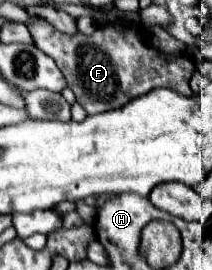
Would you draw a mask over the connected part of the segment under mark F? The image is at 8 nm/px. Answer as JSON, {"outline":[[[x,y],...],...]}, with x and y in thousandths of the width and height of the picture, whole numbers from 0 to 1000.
{"outline":[[[156,63],[127,78],[127,107],[165,167],[259,219],[269,248],[316,293],[325,330],[354,344],[363,381],[420,426],[561,404],[599,374],[712,337],[722,322],[788,322],[863,352],[901,352],[901,226],[920,219],[873,204],[778,219],[778,204],[693,152],[693,130],[665,100],[599,85],[571,93],[580,107],[552,107],[542,93],[467,93],[439,130],[392,130],[382,115],[363,115],[354,130],[307,130],[203,63]]]}

